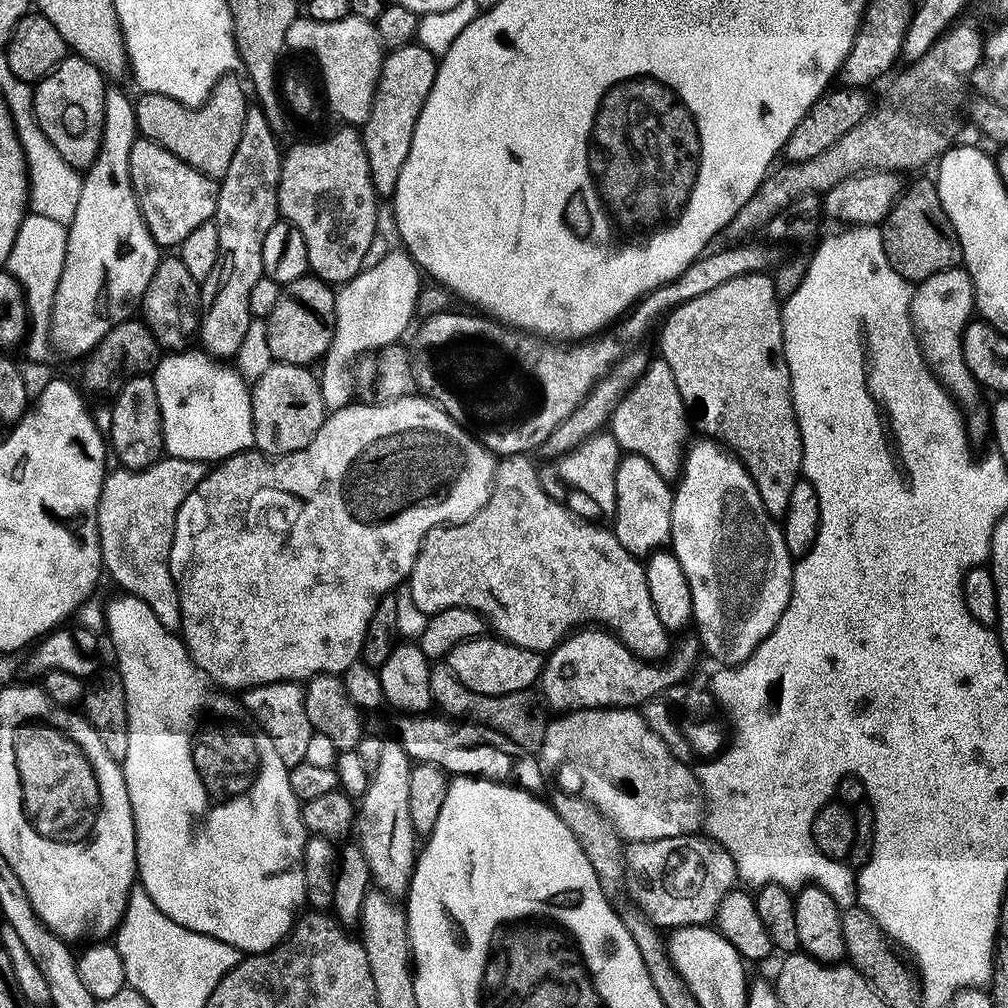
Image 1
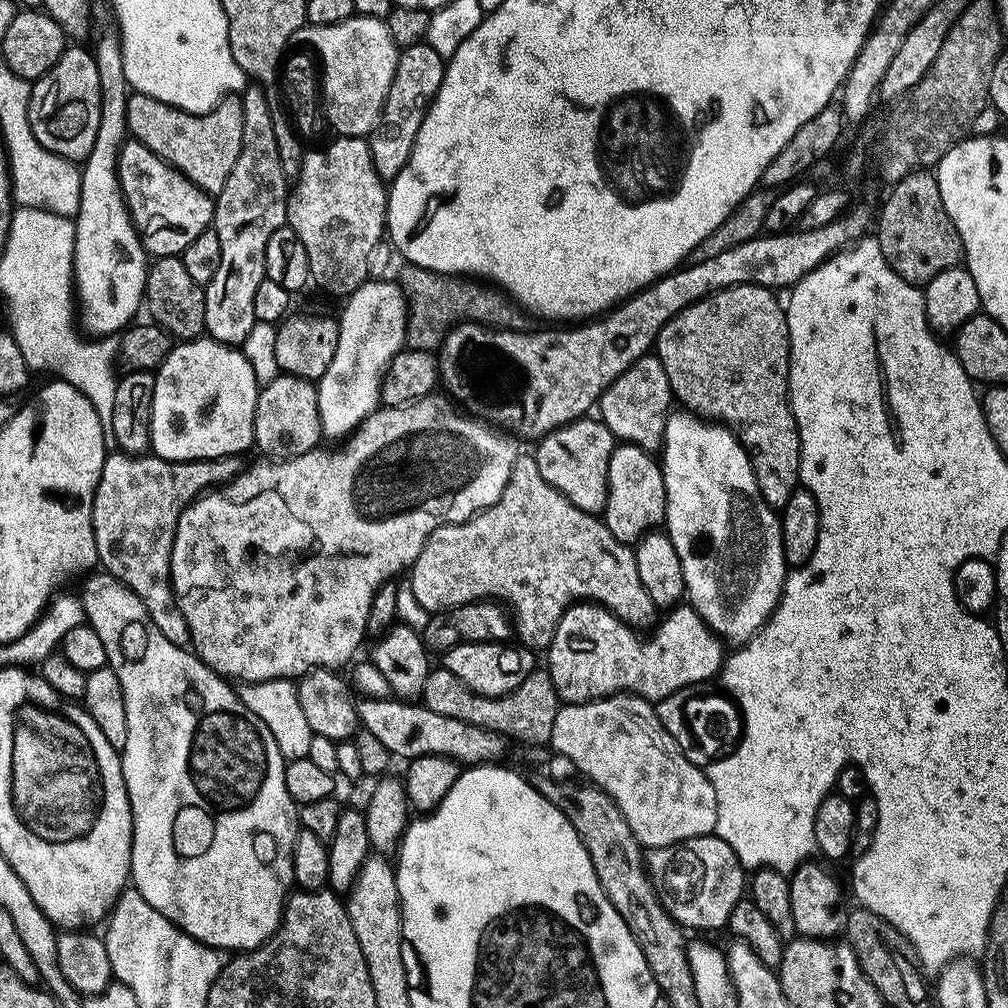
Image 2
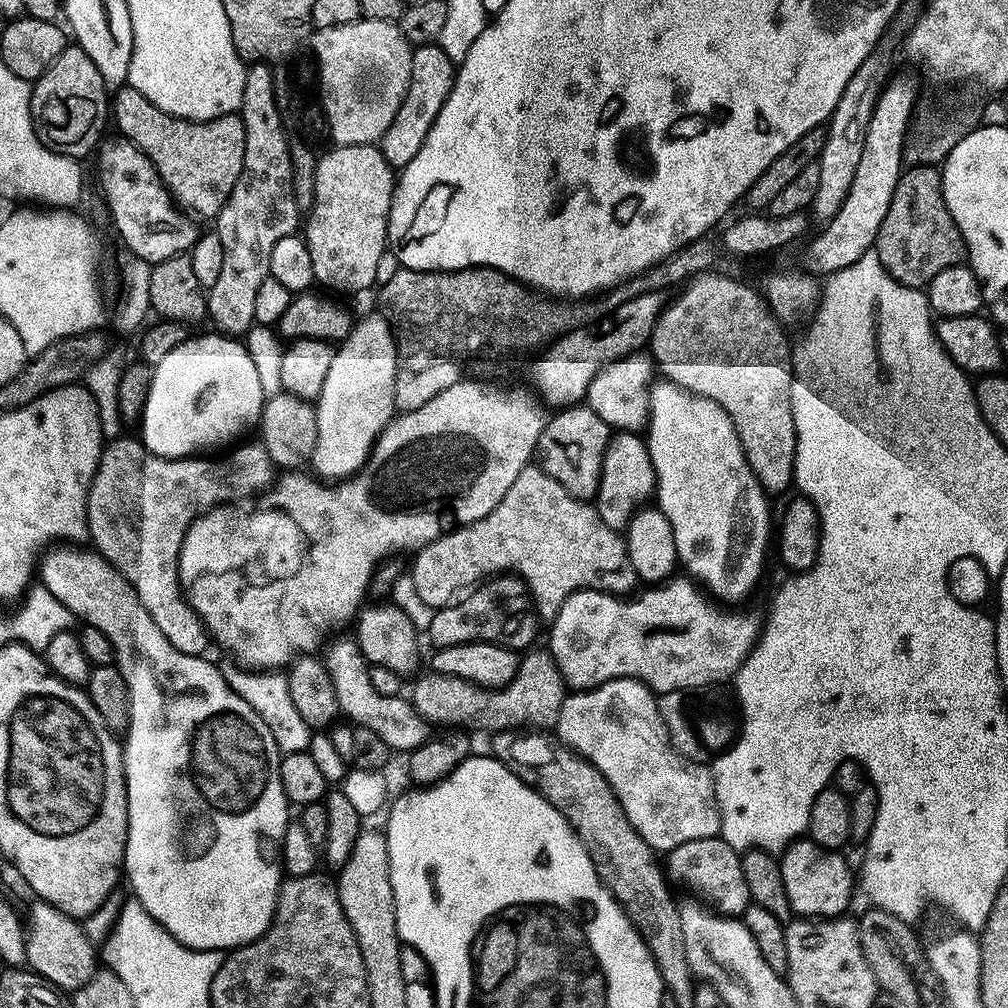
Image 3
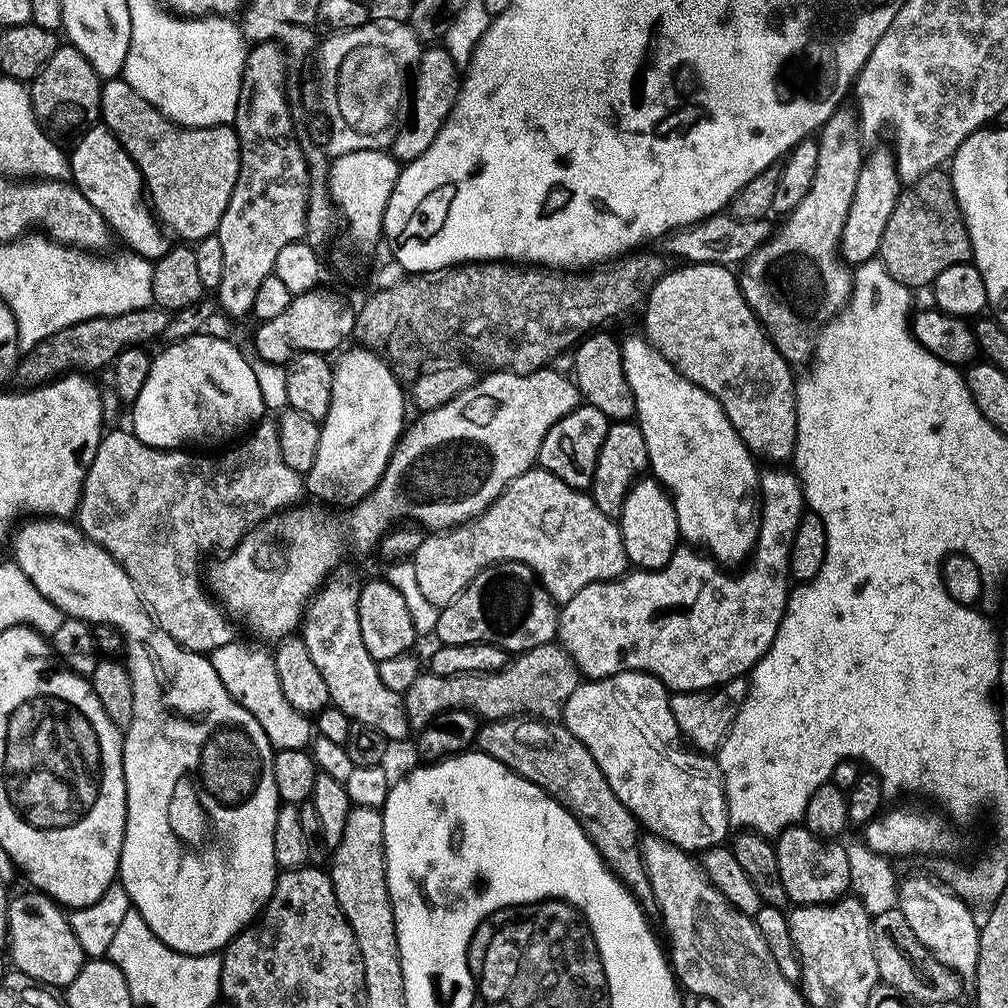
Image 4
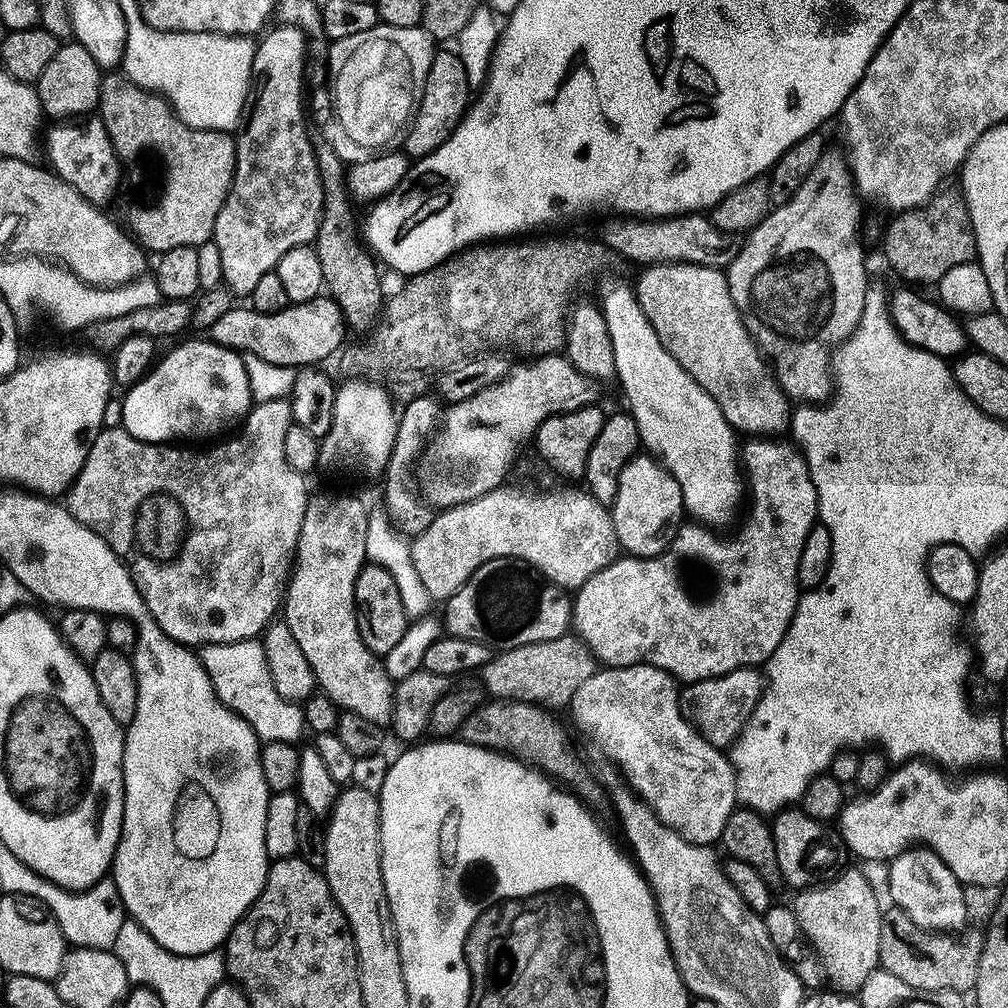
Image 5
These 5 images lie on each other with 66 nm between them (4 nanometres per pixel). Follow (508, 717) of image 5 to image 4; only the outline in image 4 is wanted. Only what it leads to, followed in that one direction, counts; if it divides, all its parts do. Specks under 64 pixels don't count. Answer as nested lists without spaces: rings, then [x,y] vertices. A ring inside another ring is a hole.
[[[511,716],[509,720],[490,720],[479,725],[475,747],[490,758],[502,762],[531,784],[538,785],[547,796],[553,796],[584,827],[585,834],[598,850],[604,863],[608,865],[608,869],[631,890],[641,905],[648,906],[648,903],[649,905],[653,903],[650,878],[644,865],[644,855],[640,852],[642,829],[632,812],[626,810],[626,806],[622,806],[618,794],[610,790],[606,774],[602,774],[598,762],[594,762],[594,754],[590,754],[590,750],[586,750],[586,746],[582,746],[582,742],[578,742],[578,738],[574,738],[574,734],[570,734],[570,730],[565,728],[563,723],[524,716]]]

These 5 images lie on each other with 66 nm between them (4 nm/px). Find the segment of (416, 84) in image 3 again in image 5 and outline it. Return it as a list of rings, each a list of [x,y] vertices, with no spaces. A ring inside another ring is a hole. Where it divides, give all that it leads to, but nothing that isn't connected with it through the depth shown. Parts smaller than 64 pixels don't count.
[[[437,51],[430,62],[430,74],[426,74],[424,93],[420,96],[416,111],[403,133],[403,151],[409,157],[419,158],[438,150],[438,146],[442,146],[442,142],[446,142],[446,138],[450,138],[450,134],[459,126],[460,119],[469,107],[470,89],[466,66],[462,64],[455,51]]]

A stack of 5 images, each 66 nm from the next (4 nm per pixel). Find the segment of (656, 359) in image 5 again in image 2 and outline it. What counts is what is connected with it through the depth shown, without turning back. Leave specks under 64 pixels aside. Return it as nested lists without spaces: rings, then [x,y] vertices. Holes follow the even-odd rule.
[[[679,411],[668,416],[662,441],[662,467],[668,503],[664,524],[682,562],[687,603],[721,640],[739,646],[764,627],[780,600],[784,578],[790,571],[790,565],[784,560],[780,517],[762,498],[752,459],[736,433],[695,412]]]

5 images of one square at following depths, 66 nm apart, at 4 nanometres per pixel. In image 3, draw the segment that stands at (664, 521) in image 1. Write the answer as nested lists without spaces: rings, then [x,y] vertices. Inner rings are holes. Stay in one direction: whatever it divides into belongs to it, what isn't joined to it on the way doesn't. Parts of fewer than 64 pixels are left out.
[[[617,431],[609,439],[606,454],[602,458],[600,485],[594,497],[596,513],[602,518],[602,522],[606,522],[606,526],[617,530],[627,529],[628,521],[641,506],[653,499],[655,490],[656,471],[645,437],[635,432]]]

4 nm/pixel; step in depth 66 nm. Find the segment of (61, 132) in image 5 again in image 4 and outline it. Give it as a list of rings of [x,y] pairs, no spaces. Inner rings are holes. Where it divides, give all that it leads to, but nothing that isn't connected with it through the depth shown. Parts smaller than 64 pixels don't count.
[[[102,122],[91,125],[80,138],[73,146],[72,152],[70,148],[71,183],[86,196],[86,201],[98,210],[111,231],[117,237],[120,235],[127,251],[135,252],[151,262],[161,260],[169,250],[170,240],[146,199],[144,176],[134,158]]]

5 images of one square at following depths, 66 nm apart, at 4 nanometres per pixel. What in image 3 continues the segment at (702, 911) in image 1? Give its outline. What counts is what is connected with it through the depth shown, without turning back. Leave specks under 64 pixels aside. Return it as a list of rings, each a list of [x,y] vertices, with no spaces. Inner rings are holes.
[[[720,836],[686,842],[667,853],[666,876],[669,881],[677,880],[682,887],[697,892],[701,896],[699,899],[721,916],[740,918],[752,903],[752,895],[746,886],[746,874],[742,874],[740,857],[741,853],[733,850]]]

